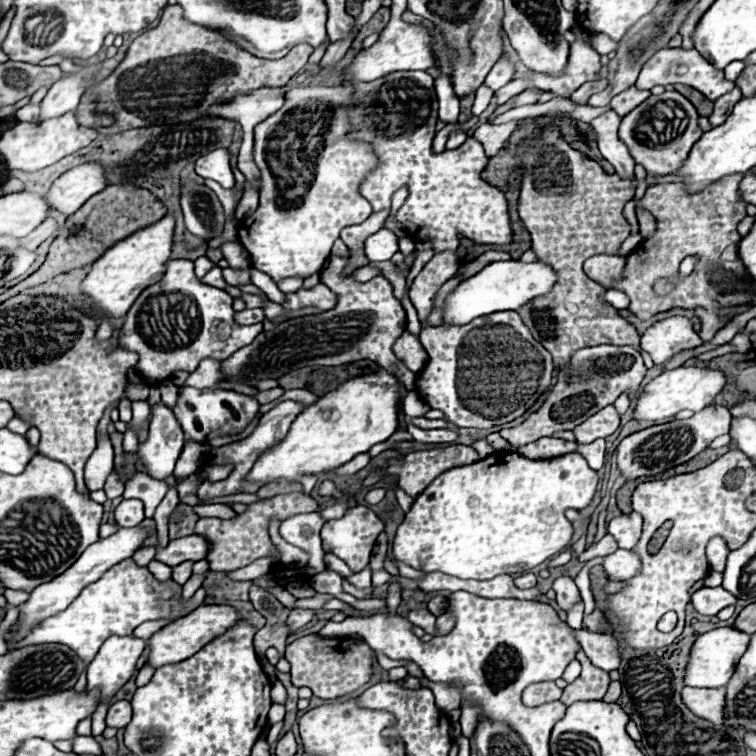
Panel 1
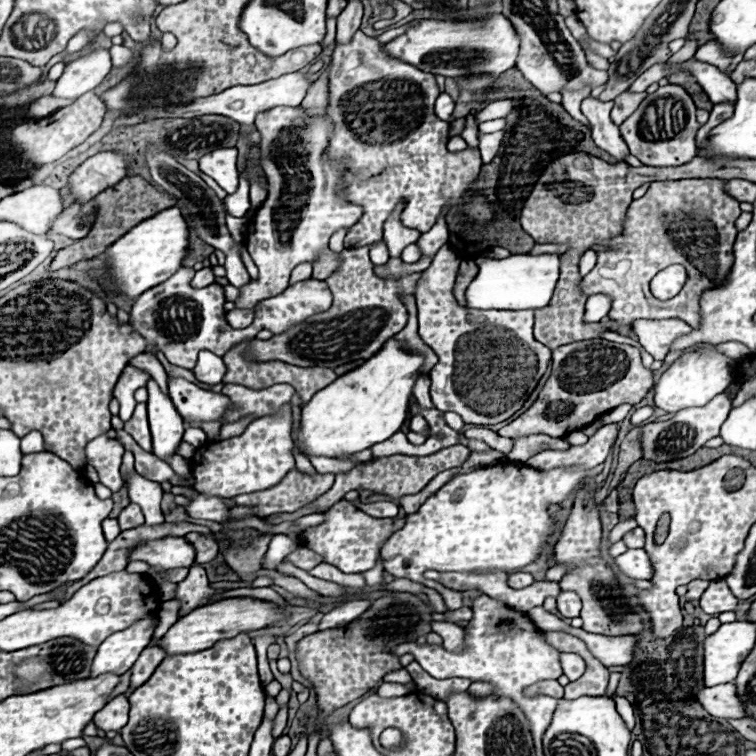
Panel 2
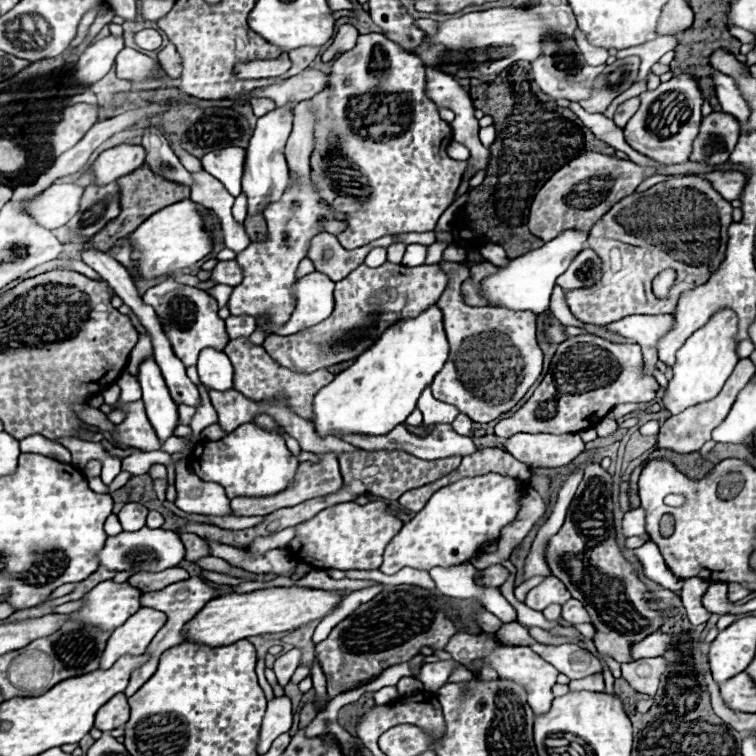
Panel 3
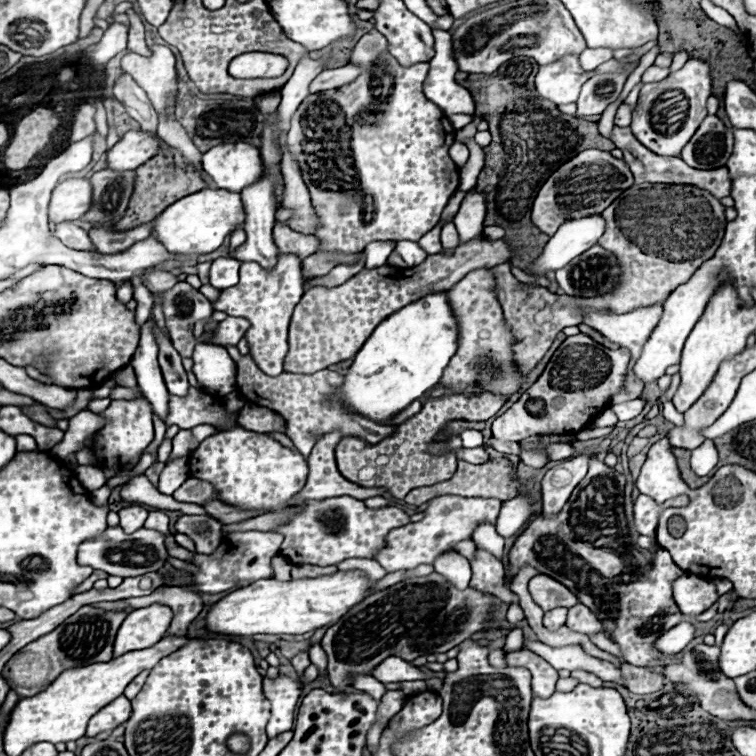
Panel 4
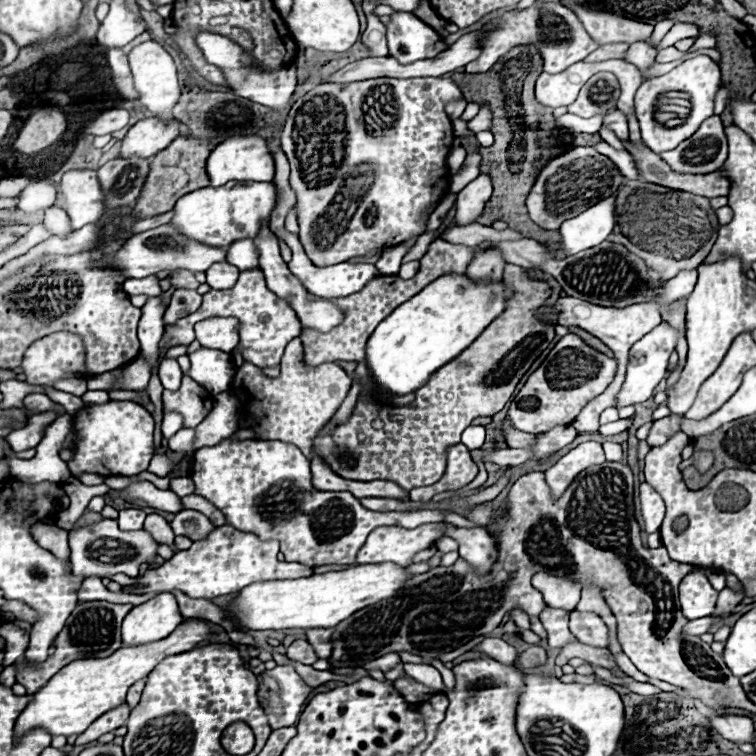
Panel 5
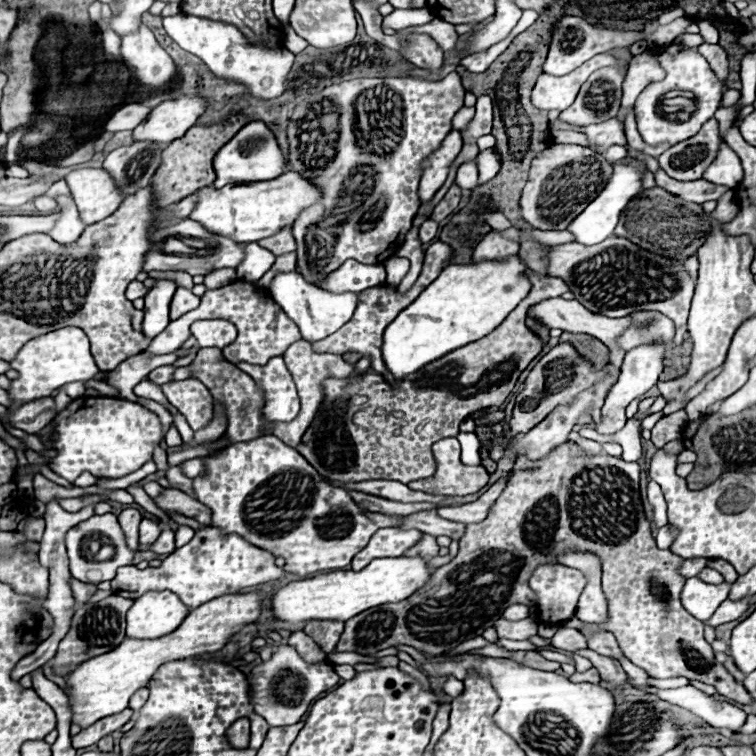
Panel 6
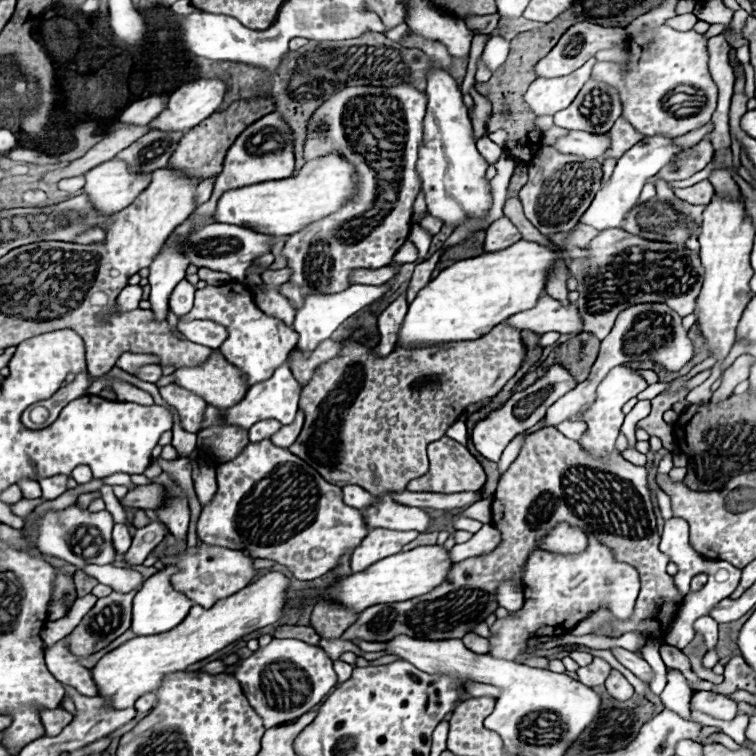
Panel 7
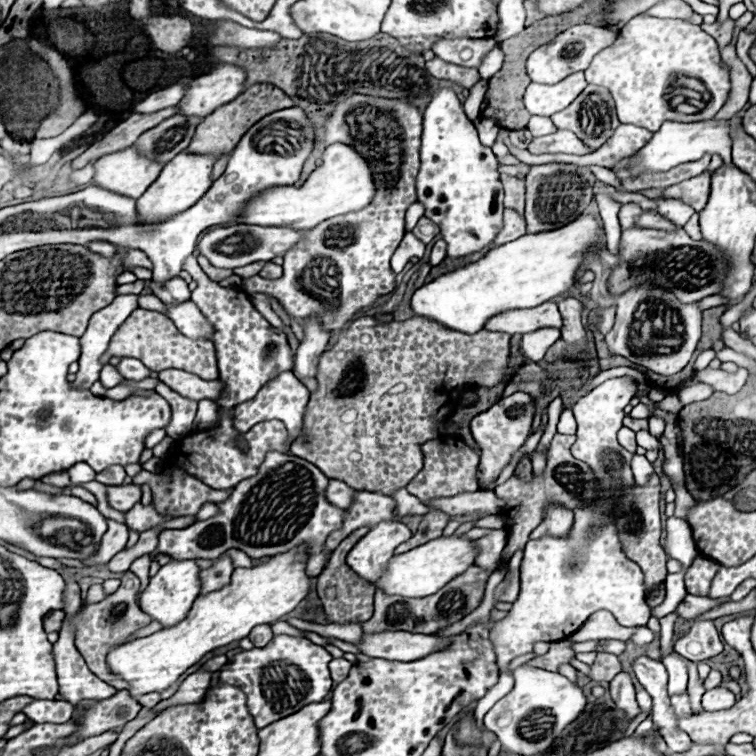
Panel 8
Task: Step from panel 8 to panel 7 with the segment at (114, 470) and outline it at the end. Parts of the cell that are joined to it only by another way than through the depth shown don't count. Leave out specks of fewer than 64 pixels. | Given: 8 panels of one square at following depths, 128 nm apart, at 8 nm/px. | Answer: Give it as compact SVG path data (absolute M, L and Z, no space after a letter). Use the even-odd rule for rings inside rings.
M114 474L114 476L108 476L104 478L106 484L110 486L128 486L128 490L134 490L134 484L132 484L132 478L128 474Z

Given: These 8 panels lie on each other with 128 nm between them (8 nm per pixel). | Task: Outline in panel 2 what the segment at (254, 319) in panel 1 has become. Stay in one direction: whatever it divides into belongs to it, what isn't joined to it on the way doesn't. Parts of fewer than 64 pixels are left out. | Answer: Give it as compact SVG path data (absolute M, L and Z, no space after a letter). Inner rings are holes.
M236 308L236 310L230 310L230 312L226 314L226 318L228 318L228 322L230 322L232 328L246 328L246 326L252 324L254 314L256 314L254 308L252 308L252 310L238 310L238 308Z

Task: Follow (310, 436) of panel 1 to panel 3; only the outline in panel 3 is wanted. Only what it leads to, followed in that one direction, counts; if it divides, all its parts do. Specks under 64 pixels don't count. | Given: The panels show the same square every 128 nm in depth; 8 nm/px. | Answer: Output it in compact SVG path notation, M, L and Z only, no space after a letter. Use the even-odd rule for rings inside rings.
M430 306L416 318L390 326L374 346L314 396L312 424L318 436L336 436L336 432L362 436L388 434L394 426L406 422L416 408L420 392L442 370L446 358L448 340L442 326L442 312L436 306Z

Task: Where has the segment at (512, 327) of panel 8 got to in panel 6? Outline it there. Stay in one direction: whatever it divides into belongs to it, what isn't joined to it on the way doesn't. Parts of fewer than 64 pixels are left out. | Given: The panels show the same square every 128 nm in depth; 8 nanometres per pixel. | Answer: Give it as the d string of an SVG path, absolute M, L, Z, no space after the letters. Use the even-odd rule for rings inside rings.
M550 298L550 300L542 300L538 304L534 304L528 312L534 314L536 320L540 320L544 326L548 328L560 328L564 332L574 332L574 334L590 334L594 338L598 338L600 342L604 342L610 348L610 354L614 356L614 366L616 372L620 372L622 360L624 360L624 350L618 346L618 338L622 336L622 332L626 328L632 326L632 318L630 316L622 316L622 318L606 318L604 314L594 314L590 310L586 310L578 300L564 300L564 298Z

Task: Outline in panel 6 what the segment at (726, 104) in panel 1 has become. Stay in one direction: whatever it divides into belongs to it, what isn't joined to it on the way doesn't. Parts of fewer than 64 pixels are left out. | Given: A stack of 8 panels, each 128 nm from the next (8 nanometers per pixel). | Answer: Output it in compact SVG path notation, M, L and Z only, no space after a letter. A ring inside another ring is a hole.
M710 118L694 138L668 148L658 156L660 168L676 180L698 180L720 150L718 120Z

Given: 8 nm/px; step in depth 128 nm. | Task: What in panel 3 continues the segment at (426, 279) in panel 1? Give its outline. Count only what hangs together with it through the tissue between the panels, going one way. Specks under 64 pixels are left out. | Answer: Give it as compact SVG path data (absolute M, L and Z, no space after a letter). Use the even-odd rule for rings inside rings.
M442 260L440 266L448 274L448 284L436 306L442 310L450 354L430 388L436 400L456 406L472 422L488 424L512 410L542 374L544 354L536 342L536 316L494 306L466 306L460 296L460 286L470 276L468 268L450 260Z

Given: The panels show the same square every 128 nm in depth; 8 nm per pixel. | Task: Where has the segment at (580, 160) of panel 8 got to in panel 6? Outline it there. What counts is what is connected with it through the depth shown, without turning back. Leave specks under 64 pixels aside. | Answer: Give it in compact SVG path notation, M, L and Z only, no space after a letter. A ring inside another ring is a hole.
M640 54L634 56L628 64L628 74L624 80L624 96L622 96L622 106L620 106L620 114L618 120L624 122L626 110L630 106L634 106L634 100L638 98L638 94L650 84L650 82L658 82L666 76L664 68L658 64L658 60L652 54Z

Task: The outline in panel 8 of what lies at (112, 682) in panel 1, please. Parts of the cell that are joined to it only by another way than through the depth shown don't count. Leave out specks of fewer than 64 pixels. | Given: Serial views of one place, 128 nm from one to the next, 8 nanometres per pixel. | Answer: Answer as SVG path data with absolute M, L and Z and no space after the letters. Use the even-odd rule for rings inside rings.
M172 560L166 566L162 566L156 572L156 576L150 578L146 590L140 596L140 608L142 608L142 612L148 614L152 620L160 622L162 628L178 624L182 618L186 618L186 614L190 612L192 602L200 594L198 572L200 572L200 568L196 566L194 560Z

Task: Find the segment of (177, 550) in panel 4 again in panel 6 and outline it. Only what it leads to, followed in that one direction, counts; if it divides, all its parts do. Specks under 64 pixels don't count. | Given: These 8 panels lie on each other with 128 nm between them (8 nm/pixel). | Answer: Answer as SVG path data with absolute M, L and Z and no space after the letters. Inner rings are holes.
M144 518L142 524L140 524L140 544L152 544L158 536L160 536L162 528L158 524L158 520L150 520L150 518Z

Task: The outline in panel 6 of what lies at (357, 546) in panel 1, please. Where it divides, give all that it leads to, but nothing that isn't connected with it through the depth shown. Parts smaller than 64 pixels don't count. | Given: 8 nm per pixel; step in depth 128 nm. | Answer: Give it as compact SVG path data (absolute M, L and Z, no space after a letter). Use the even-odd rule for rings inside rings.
M262 436L250 442L236 442L220 450L214 456L204 456L204 476L192 480L196 498L212 510L212 526L222 528L224 532L236 532L244 536L250 544L260 546L274 556L286 560L284 570L298 574L298 578L310 578L320 570L344 568L352 558L366 548L366 542L378 528L400 526L400 516L388 516L378 512L360 510L358 504L350 498L348 490L330 486L308 462L282 440L274 436ZM502 478L490 486L490 490L486 494L482 494L476 502L470 502L470 504L464 504L464 506L444 506L444 508L438 508L438 516L446 518L446 520L452 520L452 522L462 522L462 524L478 524L482 522L488 514L490 514L490 508L494 506L498 494L502 492L504 488L504 482Z

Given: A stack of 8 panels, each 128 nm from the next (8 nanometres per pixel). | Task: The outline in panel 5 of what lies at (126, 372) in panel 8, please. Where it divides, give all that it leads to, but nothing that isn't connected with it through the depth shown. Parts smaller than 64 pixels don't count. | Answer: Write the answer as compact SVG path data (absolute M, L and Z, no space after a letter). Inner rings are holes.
M164 358L160 362L160 370L158 376L162 380L162 386L166 390L178 390L180 388L180 380L182 380L182 370L178 366L178 362L174 358Z

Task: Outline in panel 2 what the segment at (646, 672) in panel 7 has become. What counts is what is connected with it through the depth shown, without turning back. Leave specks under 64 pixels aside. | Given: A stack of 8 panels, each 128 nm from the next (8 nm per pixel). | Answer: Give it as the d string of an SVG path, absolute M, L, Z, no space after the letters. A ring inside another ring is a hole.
M560 592L558 594L558 610L564 618L576 618L580 616L580 608L582 608L582 602L578 598L578 594L574 592Z

